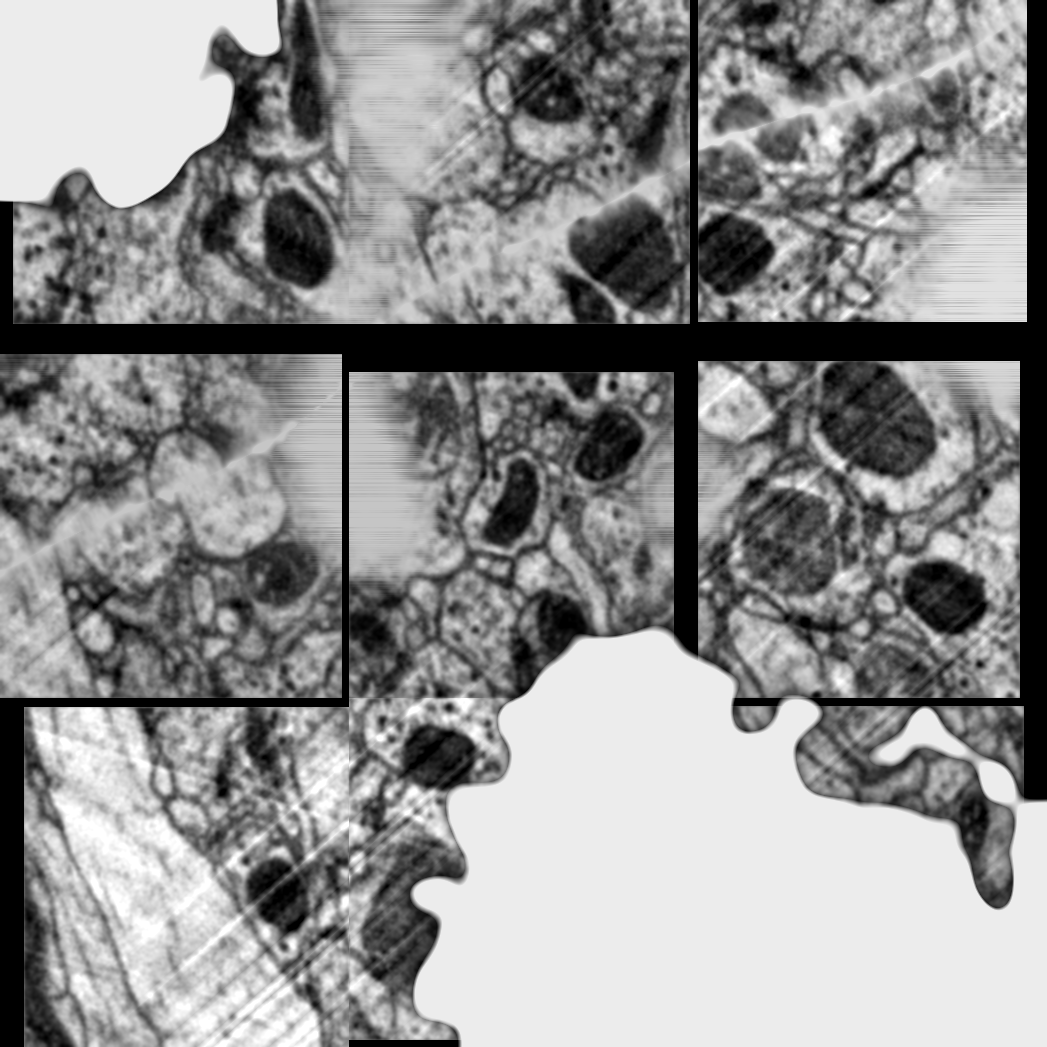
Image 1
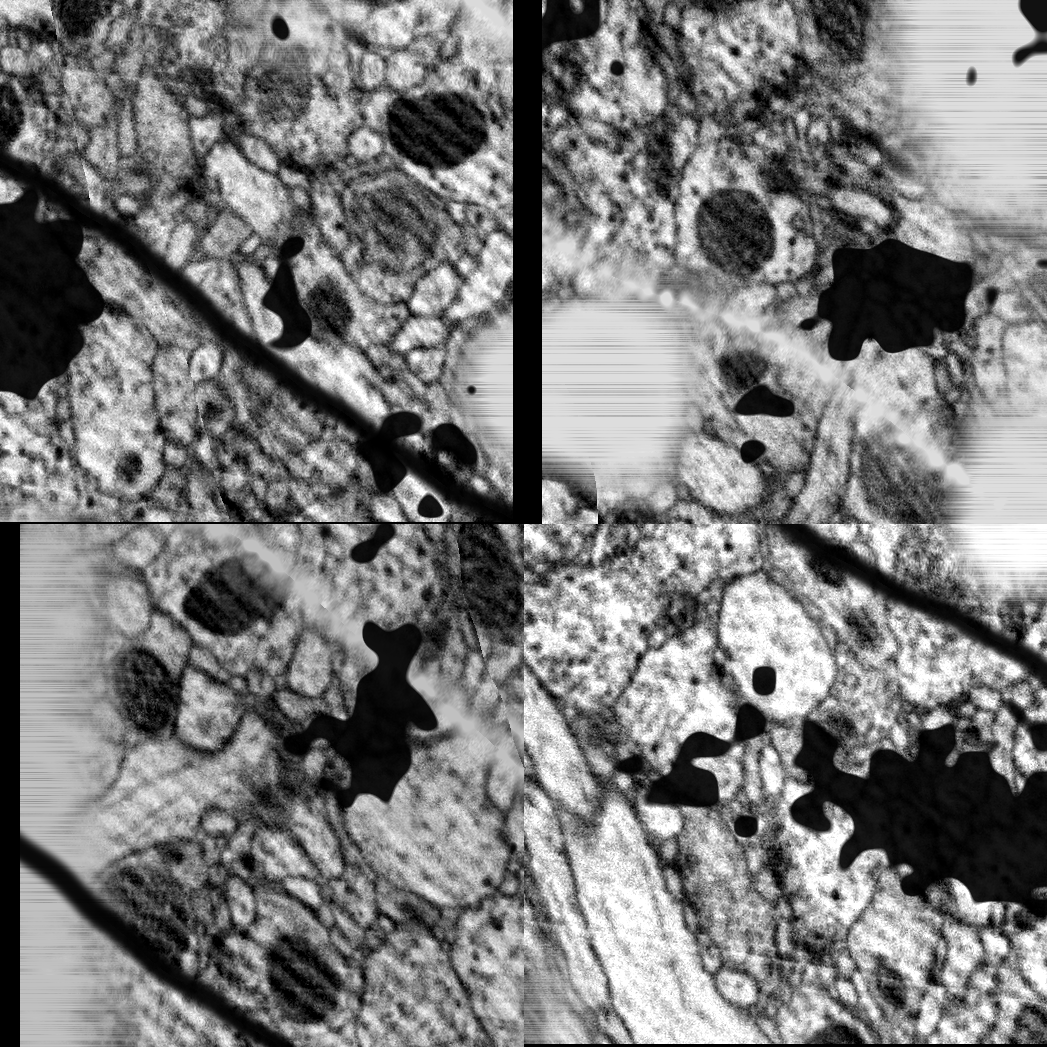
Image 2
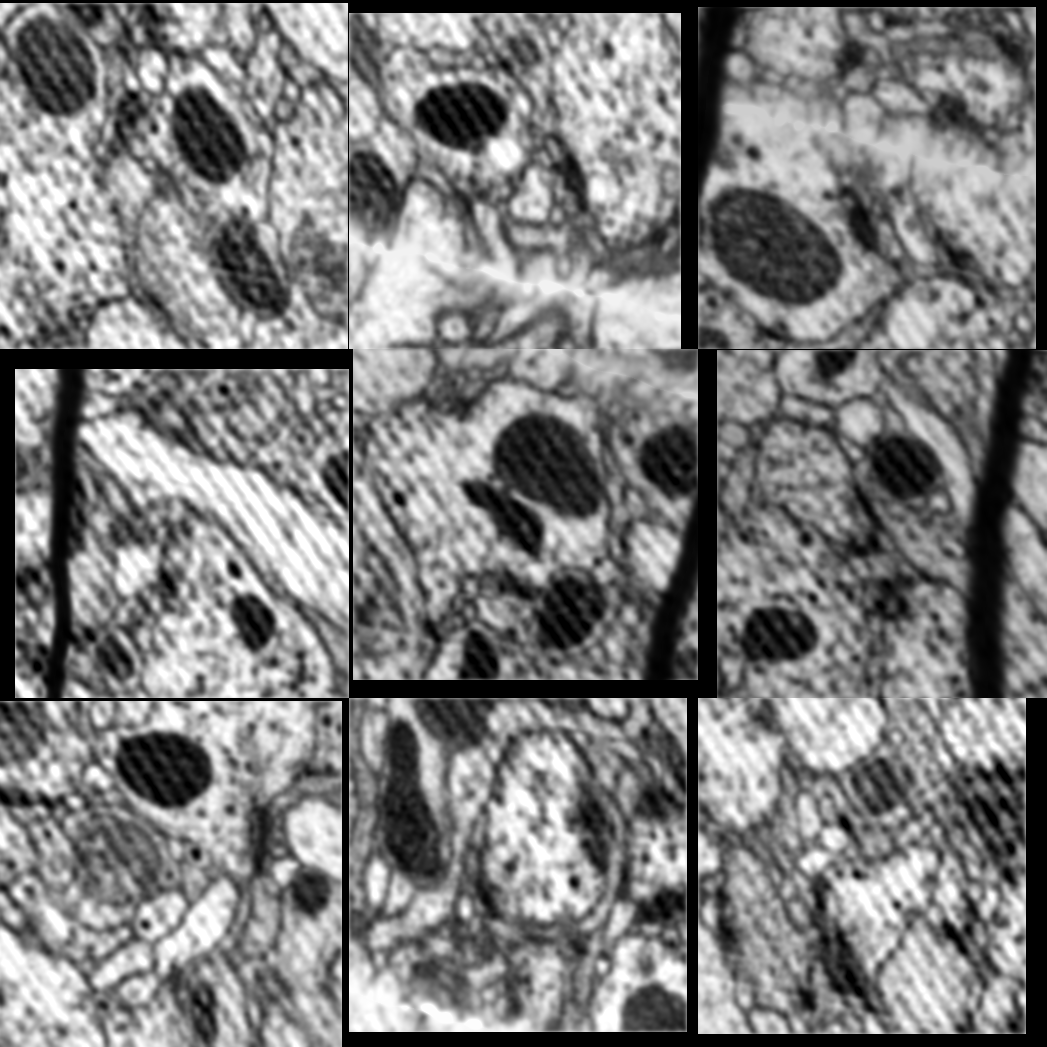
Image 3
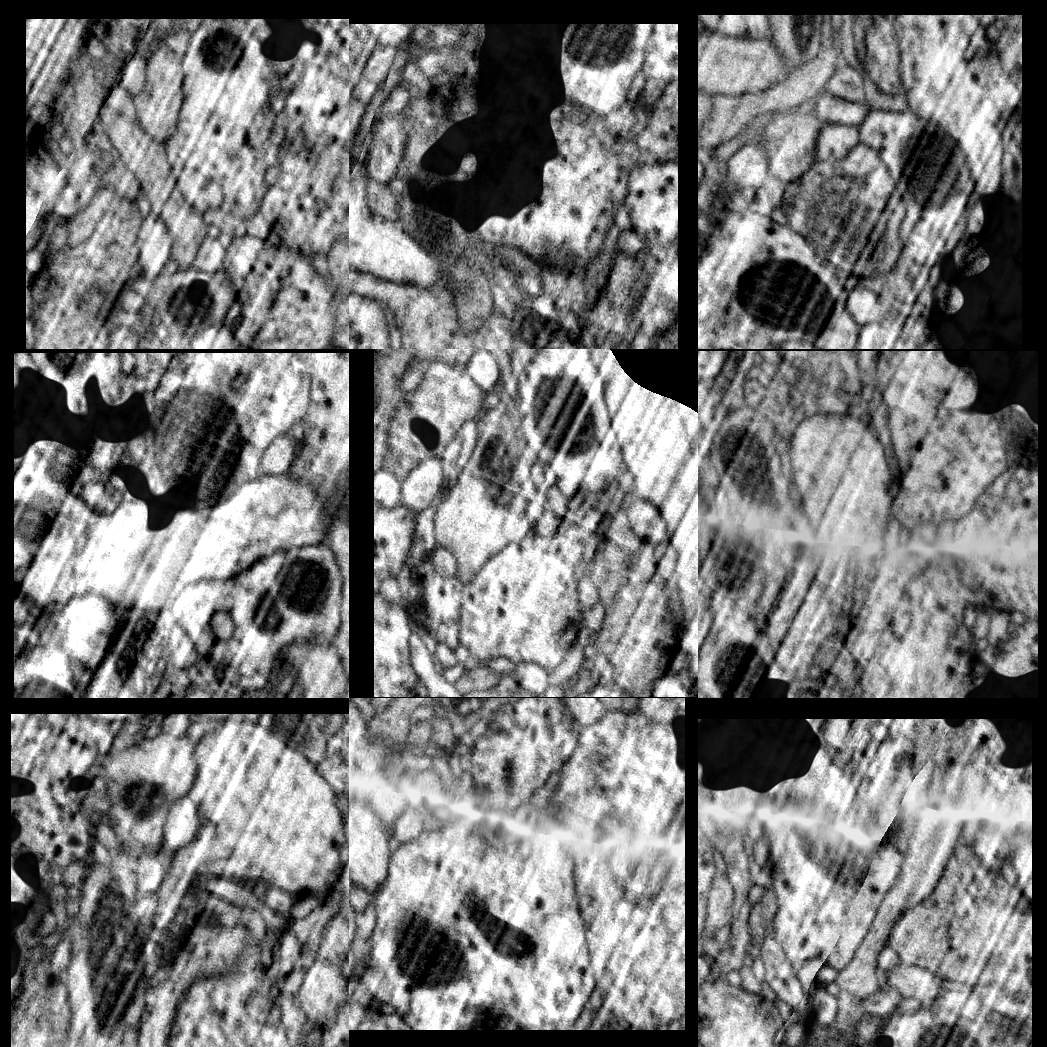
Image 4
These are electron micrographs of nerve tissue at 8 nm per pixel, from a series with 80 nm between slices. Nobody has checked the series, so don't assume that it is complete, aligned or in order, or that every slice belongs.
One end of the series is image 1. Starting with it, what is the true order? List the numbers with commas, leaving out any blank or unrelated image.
1, 3, 2, 4

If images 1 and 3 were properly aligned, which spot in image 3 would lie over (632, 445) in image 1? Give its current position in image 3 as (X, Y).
(592, 612)

